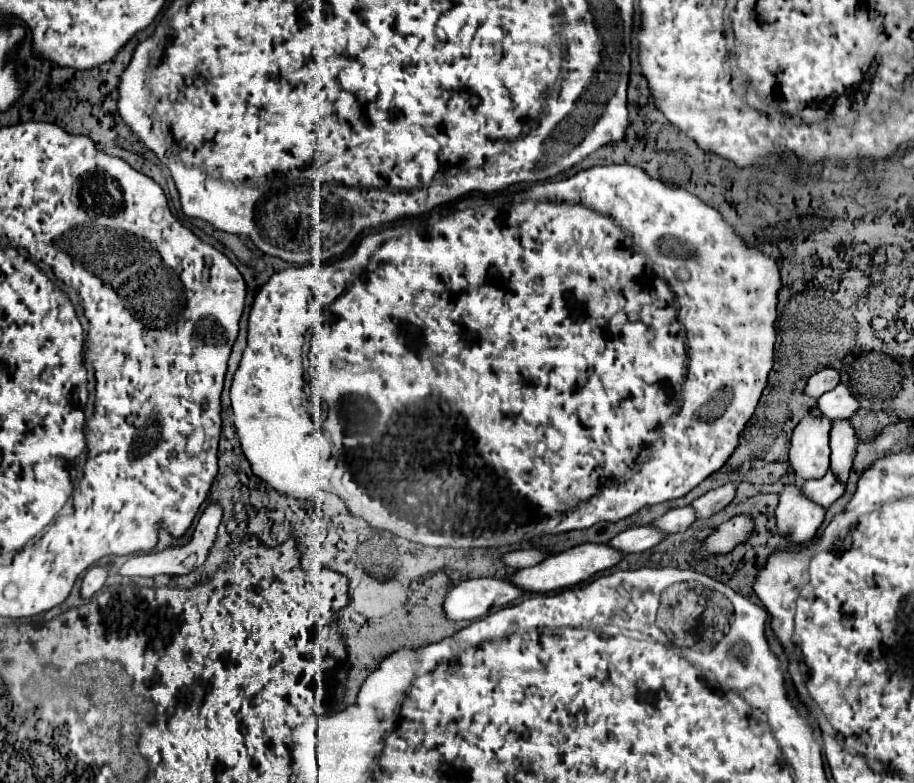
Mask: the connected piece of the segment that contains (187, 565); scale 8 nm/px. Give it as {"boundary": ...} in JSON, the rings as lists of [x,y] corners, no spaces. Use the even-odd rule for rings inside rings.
{"boundary":[[[211,501],[207,507],[205,507],[205,511],[203,511],[203,515],[201,515],[201,519],[199,519],[199,523],[197,523],[197,527],[195,527],[195,531],[193,531],[193,537],[191,537],[191,541],[189,543],[183,543],[183,545],[175,545],[175,547],[167,547],[167,549],[163,549],[163,551],[157,551],[157,553],[139,553],[139,555],[131,555],[125,563],[123,563],[123,567],[119,569],[119,575],[129,575],[129,577],[135,577],[135,575],[161,575],[161,573],[169,573],[169,575],[185,575],[185,573],[191,573],[191,571],[195,571],[199,565],[203,565],[203,561],[207,559],[207,553],[209,553],[209,549],[211,549],[211,545],[213,545],[213,541],[215,541],[215,535],[217,535],[217,527],[219,527],[219,523],[221,523],[221,505],[219,503],[215,503],[215,501]]]}

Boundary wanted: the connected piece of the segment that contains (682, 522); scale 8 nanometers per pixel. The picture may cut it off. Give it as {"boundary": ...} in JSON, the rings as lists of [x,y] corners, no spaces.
{"boundary":[[[691,505],[681,507],[681,509],[671,509],[657,521],[653,521],[655,527],[659,527],[665,533],[681,533],[687,531],[695,523],[695,509]]]}

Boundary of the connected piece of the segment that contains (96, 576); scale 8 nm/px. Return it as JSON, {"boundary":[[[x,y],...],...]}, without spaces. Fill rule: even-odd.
{"boundary":[[[93,565],[87,575],[83,577],[83,583],[81,583],[81,597],[91,597],[93,593],[97,593],[103,583],[107,579],[107,567],[103,565]]]}

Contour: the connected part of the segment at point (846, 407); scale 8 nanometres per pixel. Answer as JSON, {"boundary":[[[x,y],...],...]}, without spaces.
{"boundary":[[[839,383],[835,389],[823,393],[819,397],[819,409],[825,417],[833,419],[845,419],[859,411],[859,401],[851,393],[851,389],[845,383]]]}

